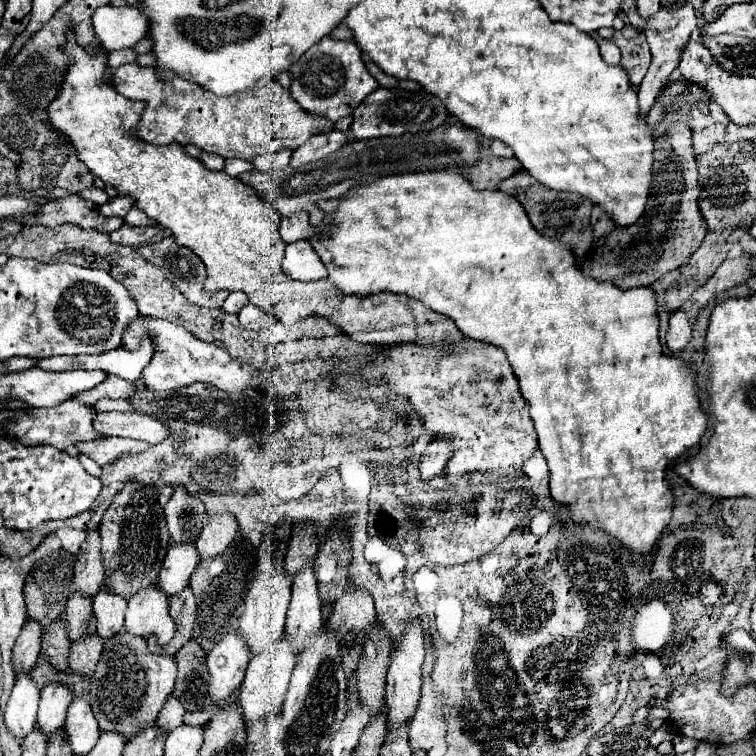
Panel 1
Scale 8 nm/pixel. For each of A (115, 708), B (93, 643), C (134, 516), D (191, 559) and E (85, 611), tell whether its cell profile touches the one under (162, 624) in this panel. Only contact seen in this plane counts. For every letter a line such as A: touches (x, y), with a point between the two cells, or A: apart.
A: touches (135, 634)
B: apart
C: touches (142, 588)
D: touches (161, 589)
E: apart

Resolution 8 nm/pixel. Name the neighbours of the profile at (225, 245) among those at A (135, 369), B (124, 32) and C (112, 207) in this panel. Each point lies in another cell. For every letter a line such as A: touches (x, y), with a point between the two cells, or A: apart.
A: apart
B: touches (103, 47)
C: touches (129, 196)

